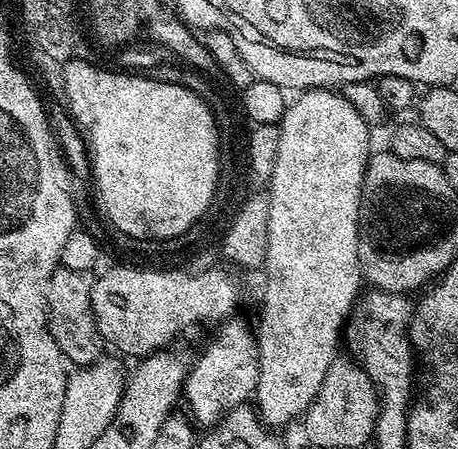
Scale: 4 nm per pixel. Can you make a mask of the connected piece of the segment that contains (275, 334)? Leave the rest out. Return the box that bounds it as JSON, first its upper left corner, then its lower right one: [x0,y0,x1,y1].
[256,89,372,429]

